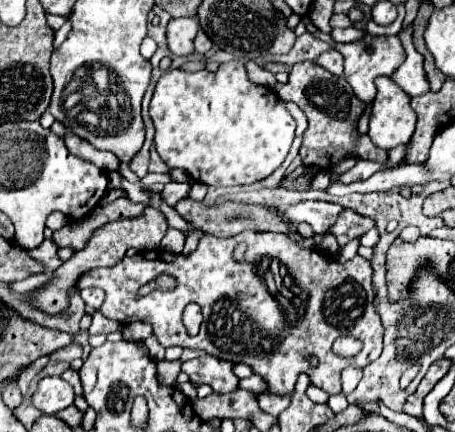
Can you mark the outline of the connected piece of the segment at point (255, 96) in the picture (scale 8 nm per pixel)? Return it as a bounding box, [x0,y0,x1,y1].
[149,60,296,188]

